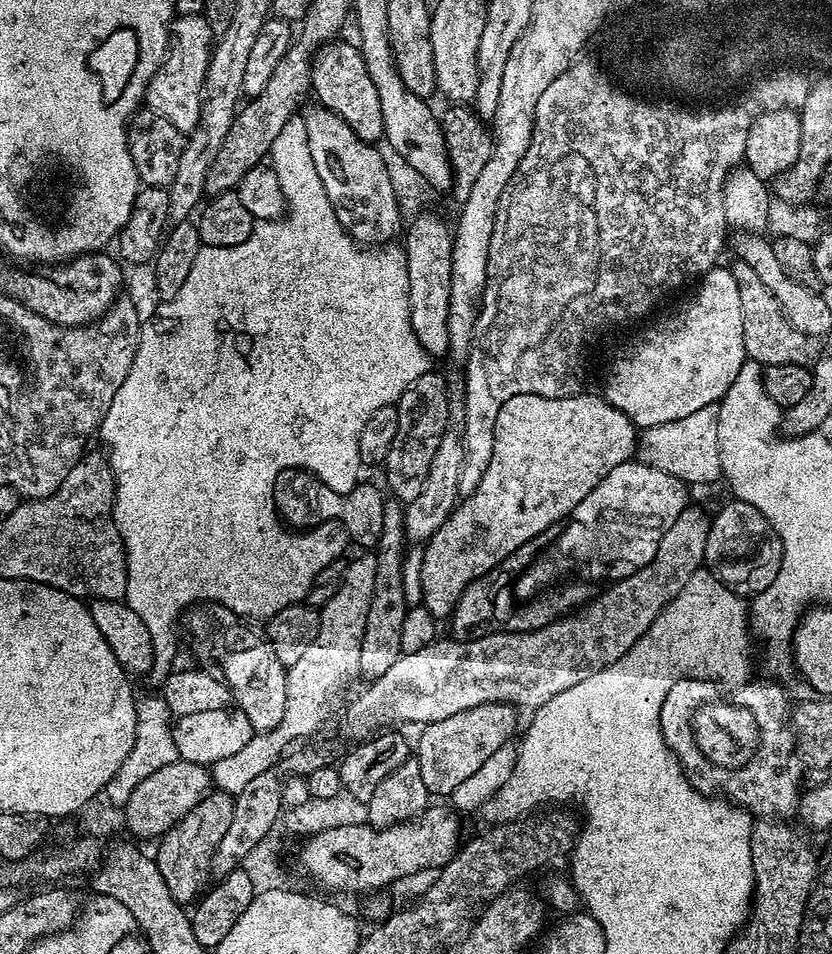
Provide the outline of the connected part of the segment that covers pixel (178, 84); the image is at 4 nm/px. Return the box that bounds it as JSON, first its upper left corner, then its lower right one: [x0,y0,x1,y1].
[146,15,214,134]

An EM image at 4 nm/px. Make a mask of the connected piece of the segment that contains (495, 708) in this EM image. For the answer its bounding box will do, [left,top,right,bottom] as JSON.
[414,704,517,797]

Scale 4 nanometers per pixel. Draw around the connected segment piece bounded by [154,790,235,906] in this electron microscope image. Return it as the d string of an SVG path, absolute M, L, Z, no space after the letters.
M209 790L169 832L159 837L157 844L160 845L157 846L156 852L154 851L154 859L162 874L162 882L166 882L166 890L170 890L175 903L181 906L191 905L209 883L211 858L230 827L234 808L232 794Z

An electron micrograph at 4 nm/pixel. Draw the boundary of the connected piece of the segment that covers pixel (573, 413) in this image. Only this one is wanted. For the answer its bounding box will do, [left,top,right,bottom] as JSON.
[421,394,638,618]

